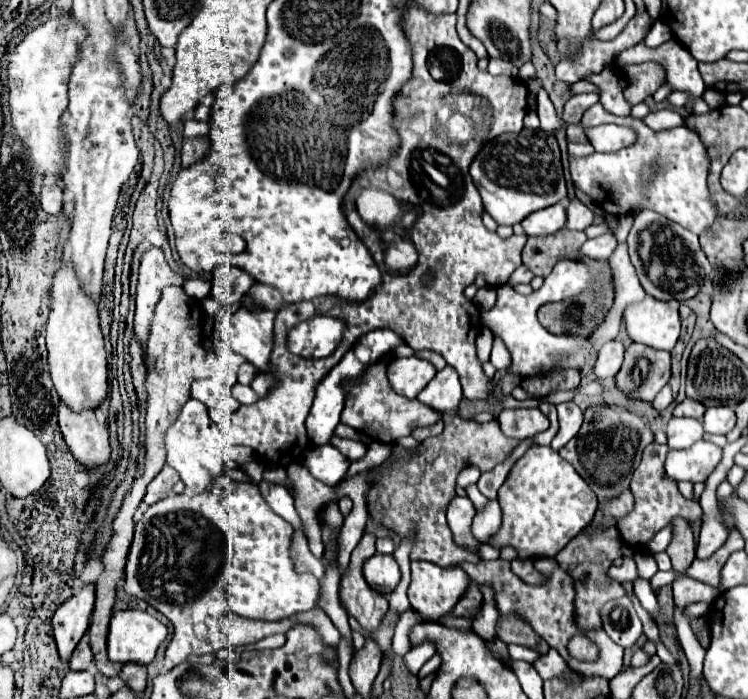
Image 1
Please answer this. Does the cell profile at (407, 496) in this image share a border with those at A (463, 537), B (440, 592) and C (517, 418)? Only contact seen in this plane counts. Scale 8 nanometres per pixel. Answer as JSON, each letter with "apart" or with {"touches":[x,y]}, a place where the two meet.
{"A":{"touches":[452,531]},"B":{"touches":[434,563]},"C":{"touches":[502,431]}}

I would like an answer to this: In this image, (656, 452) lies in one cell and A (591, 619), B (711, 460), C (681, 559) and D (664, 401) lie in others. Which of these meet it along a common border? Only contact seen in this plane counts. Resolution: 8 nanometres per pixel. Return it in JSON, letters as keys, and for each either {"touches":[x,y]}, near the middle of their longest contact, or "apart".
{"A":{"touches":[618,532]},"B":{"touches":[663,469]},"C":{"touches":[681,517]},"D":"apart"}

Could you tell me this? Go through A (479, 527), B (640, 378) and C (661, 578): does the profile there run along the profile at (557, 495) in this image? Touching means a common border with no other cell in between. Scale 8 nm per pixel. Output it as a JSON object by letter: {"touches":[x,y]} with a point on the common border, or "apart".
{"A":{"touches":[500,523]},"B":"apart","C":"apart"}

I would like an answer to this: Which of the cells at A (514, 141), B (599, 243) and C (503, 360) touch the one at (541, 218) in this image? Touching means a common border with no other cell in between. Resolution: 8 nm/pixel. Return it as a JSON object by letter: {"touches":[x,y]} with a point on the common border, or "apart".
{"A":{"touches":[540,209]},"B":"apart","C":"apart"}

